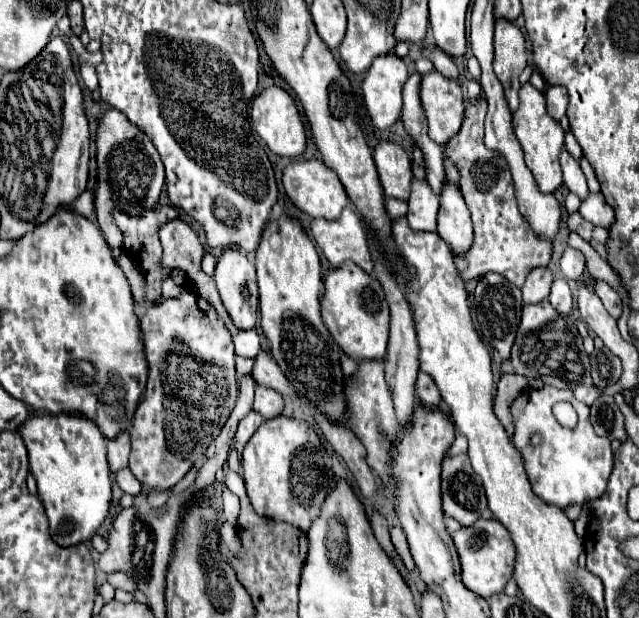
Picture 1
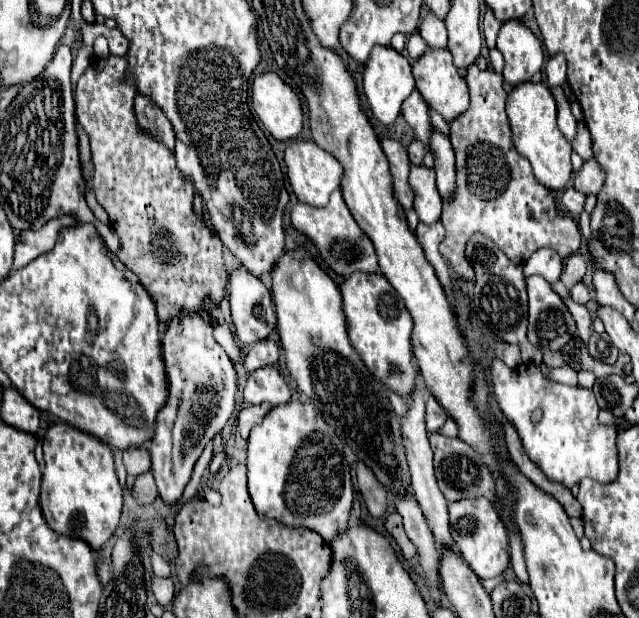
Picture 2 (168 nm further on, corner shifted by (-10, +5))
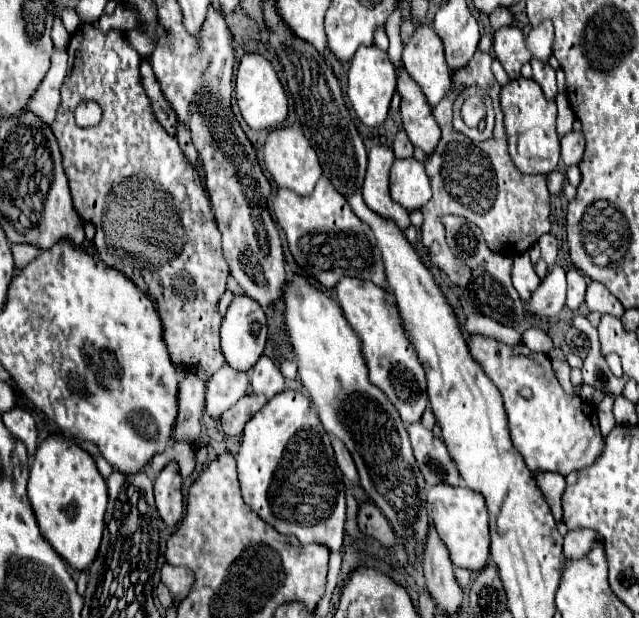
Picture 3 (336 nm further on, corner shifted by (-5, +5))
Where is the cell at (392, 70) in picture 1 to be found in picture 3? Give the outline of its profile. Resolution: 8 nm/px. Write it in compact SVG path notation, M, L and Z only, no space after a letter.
M359 46L355 56L351 58L349 74L347 74L347 96L357 112L359 120L365 126L379 126L387 118L391 96L395 94L395 68L387 56L387 52L377 46Z

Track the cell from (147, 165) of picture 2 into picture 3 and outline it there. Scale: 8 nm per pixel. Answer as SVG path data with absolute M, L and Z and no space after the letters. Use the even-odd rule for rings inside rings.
M81 22L79 28L75 30L75 34L71 36L69 40L69 46L67 46L67 52L69 52L69 68L67 68L67 84L61 86L61 102L59 102L59 108L57 108L57 116L51 124L51 130L57 138L57 144L59 144L59 150L61 150L61 156L63 156L63 168L67 172L67 178L69 178L69 188L71 188L71 196L73 196L73 204L75 204L75 210L77 214L81 216L83 222L91 222L95 226L95 248L101 256L101 260L109 266L109 268L115 268L119 270L121 274L125 274L139 290L143 290L153 302L155 302L155 308L163 320L163 338L165 338L165 344L169 348L169 354L173 358L173 362L177 364L177 368L181 370L189 370L191 366L197 366L201 368L205 374L205 378L211 378L213 372L217 372L223 364L225 364L225 358L223 358L223 352L221 352L221 346L219 346L219 328L221 328L221 314L219 314L219 300L223 296L223 290L225 290L225 280L229 276L229 268L227 268L227 262L223 258L223 252L221 252L221 234L217 230L217 222L215 222L215 216L213 216L213 208L211 208L211 202L209 202L209 196L205 194L205 188L201 184L201 176L197 172L197 168L187 160L187 156L183 154L183 150L179 148L179 142L175 136L169 136L163 126L155 120L155 114L151 110L151 102L141 86L141 74L139 74L139 64L141 64L141 58L137 54L137 50L129 44L127 40L127 34L121 32L121 30L109 30L107 34L97 30L95 24L87 24L87 22ZM83 100L95 100L99 106L101 106L101 112L103 112L103 118L97 126L89 126L89 128L79 128L75 124L75 104L81 104Z

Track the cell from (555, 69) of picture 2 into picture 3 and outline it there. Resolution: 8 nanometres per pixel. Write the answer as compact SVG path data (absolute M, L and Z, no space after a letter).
M543 20L539 26L533 26L525 38L529 52L539 60L549 60L553 48L553 26L549 20Z

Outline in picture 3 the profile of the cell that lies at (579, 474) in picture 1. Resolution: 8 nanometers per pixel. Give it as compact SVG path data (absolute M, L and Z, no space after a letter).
M469 334L467 346L501 392L511 442L523 454L531 472L559 472L567 476L569 472L595 462L599 450L603 450L597 418L595 414L585 414L583 404L561 388L545 354L531 352L523 344L507 346L497 338L481 334Z

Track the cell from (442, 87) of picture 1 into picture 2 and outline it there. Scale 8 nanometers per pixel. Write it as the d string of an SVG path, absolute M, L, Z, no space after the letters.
M428 50L422 58L418 58L412 66L412 74L416 78L416 88L422 98L450 124L470 106L470 94L464 78L452 62L452 54L448 50Z

